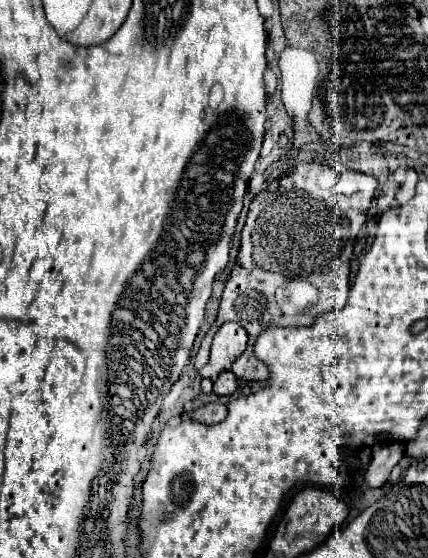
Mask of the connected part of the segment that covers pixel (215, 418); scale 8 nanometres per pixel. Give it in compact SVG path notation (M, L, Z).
M211 402L193 412L193 420L201 422L201 424L217 424L217 422L225 420L225 416L227 416L227 406L221 402Z

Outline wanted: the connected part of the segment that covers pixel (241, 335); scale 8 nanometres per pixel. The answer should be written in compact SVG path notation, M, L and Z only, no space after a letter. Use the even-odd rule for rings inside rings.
M233 321L224 323L213 338L209 364L203 366L199 374L203 378L215 380L221 372L231 370L233 362L237 360L237 356L241 356L245 346L247 346L247 332Z

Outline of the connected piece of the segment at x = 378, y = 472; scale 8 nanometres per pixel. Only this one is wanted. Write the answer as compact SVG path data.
M379 440L373 446L373 458L365 472L365 482L369 488L381 488L387 484L393 466L403 458L405 448L393 440Z

